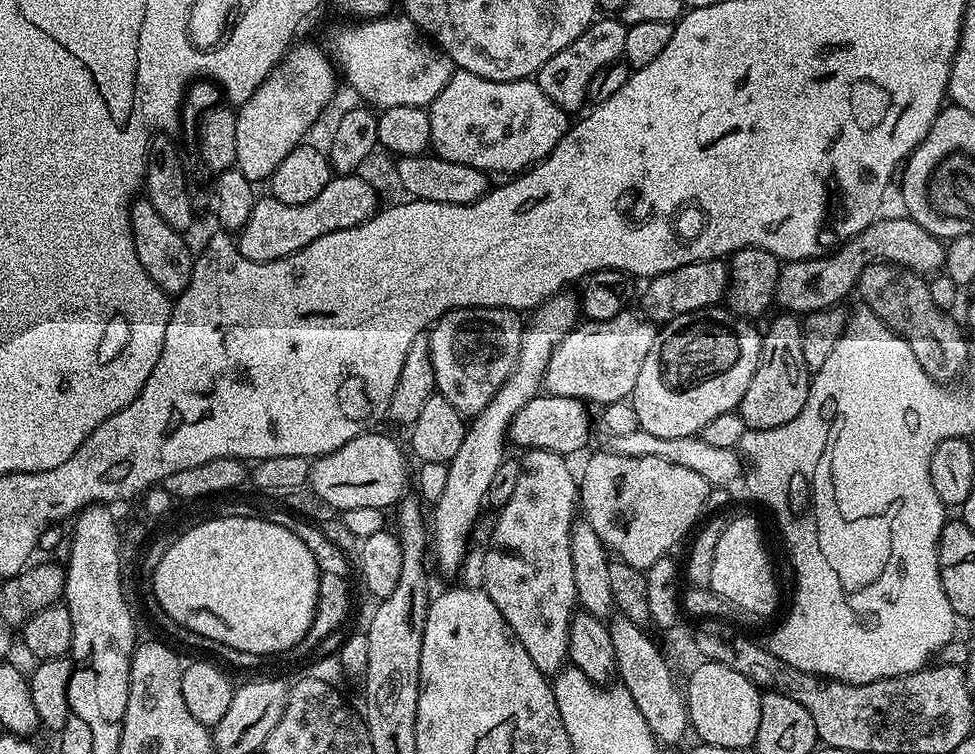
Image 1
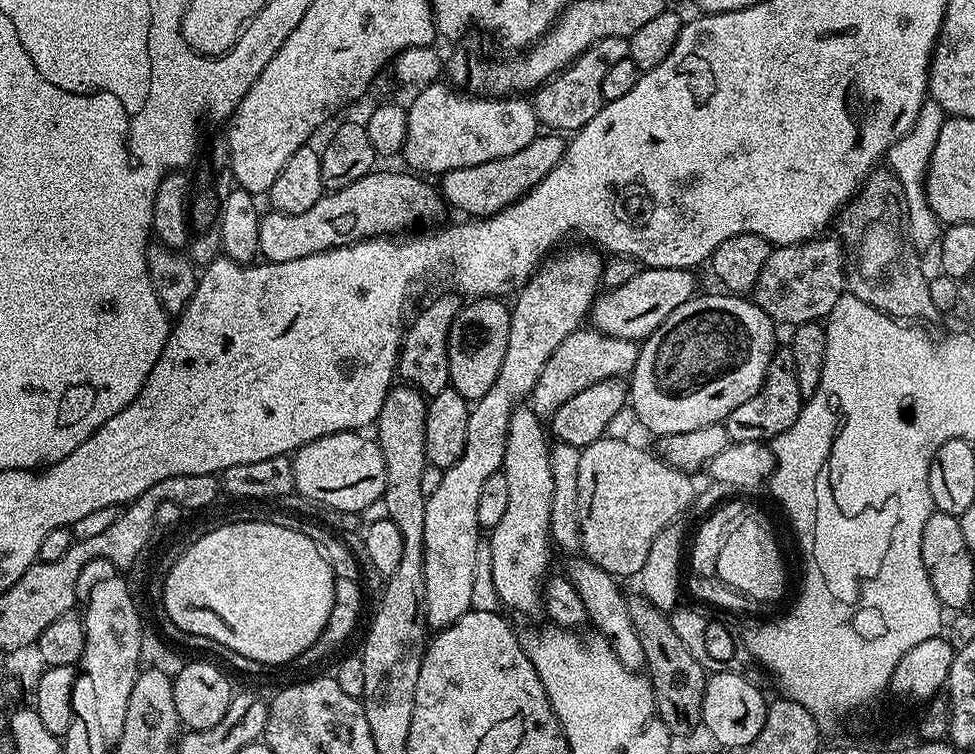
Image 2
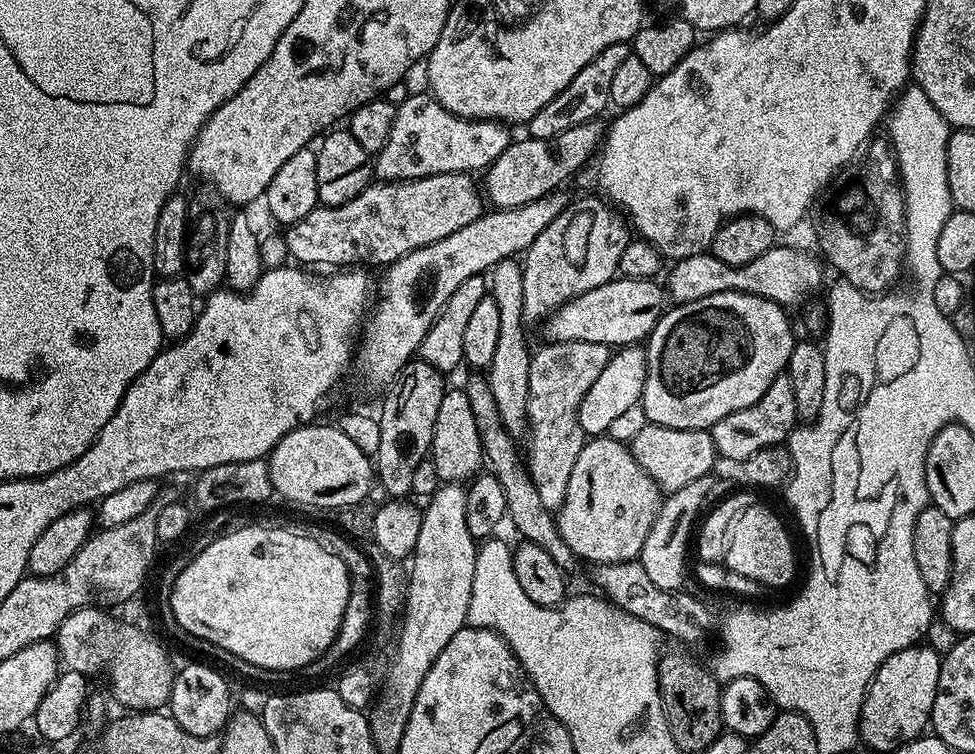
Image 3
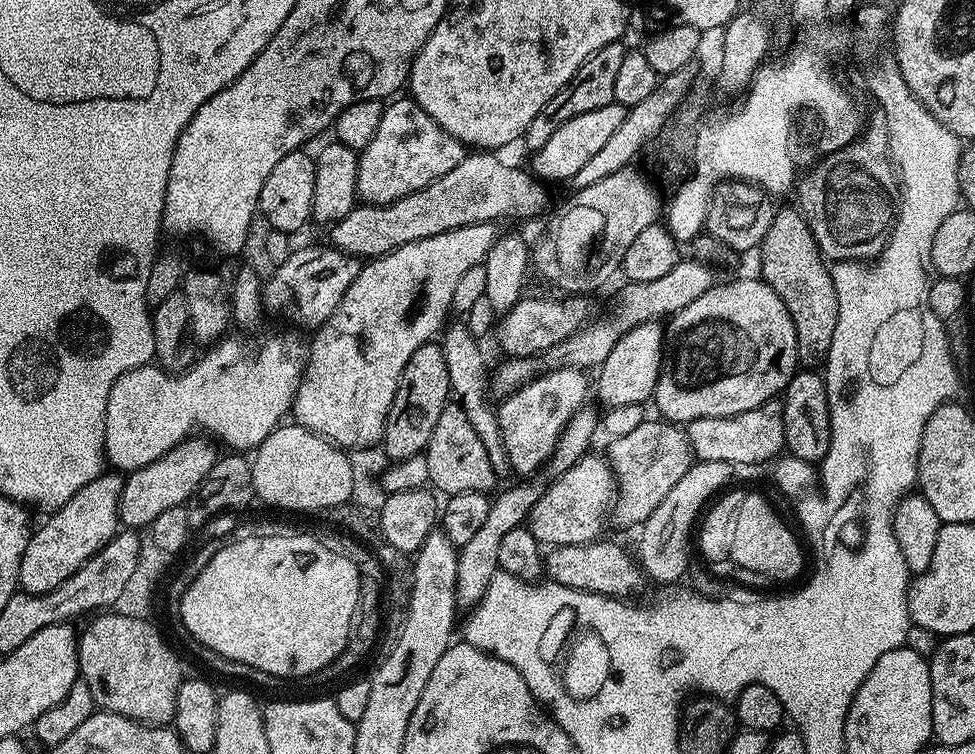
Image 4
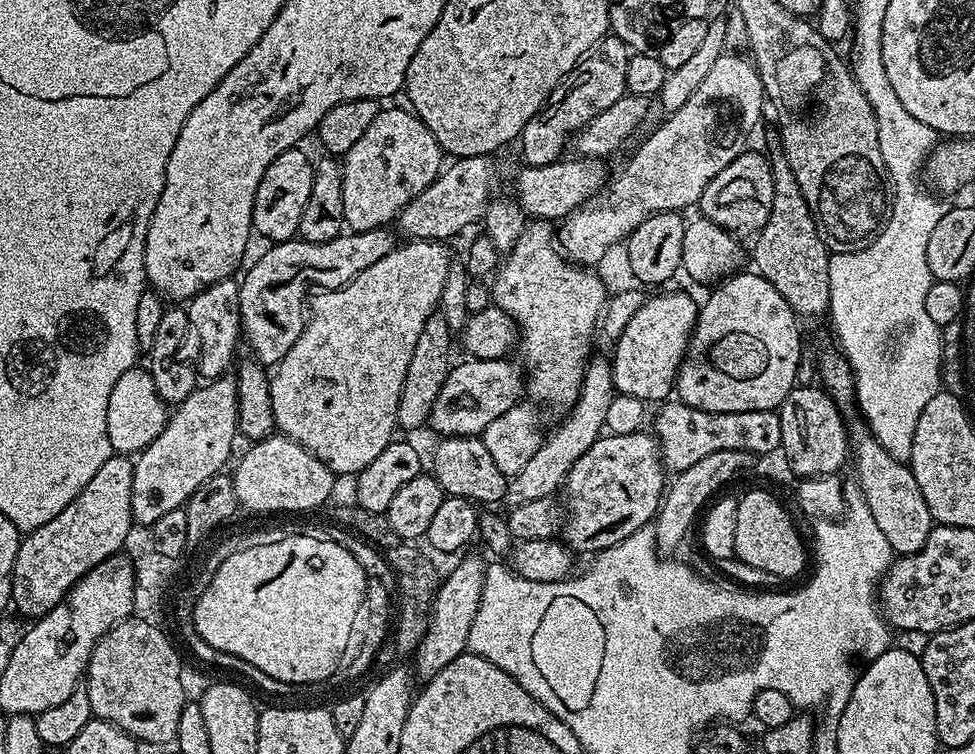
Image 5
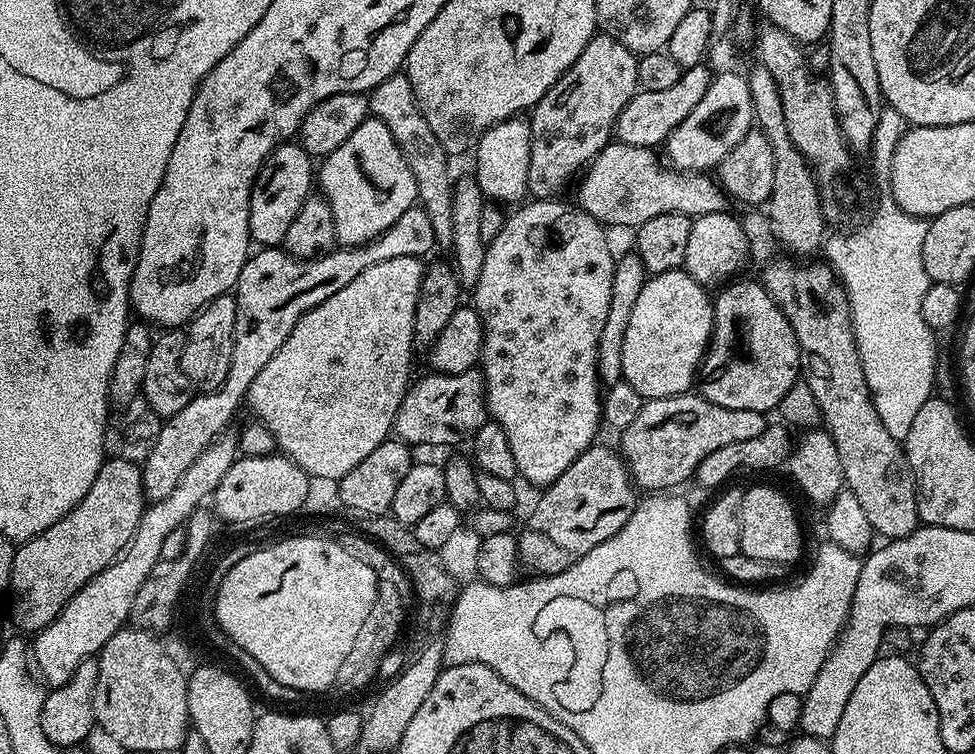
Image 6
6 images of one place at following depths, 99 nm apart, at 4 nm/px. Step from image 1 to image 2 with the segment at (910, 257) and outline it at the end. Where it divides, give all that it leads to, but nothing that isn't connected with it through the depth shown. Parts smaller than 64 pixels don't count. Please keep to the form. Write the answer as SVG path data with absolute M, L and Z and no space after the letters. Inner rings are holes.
M813 238L802 244L773 247L762 274L758 274L754 299L777 325L811 324L823 321L834 310L834 302L846 292L846 253L839 239Z

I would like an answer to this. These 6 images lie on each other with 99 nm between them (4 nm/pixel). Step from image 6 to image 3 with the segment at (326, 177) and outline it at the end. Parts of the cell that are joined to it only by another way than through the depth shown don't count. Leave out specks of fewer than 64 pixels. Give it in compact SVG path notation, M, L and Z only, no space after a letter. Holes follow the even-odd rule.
M427 91L424 92L416 92L413 96L406 97L404 101L399 101L394 122L390 126L390 136L386 138L386 144L382 146L382 150L374 156L374 172L381 181L417 180L434 174L450 174L451 172L476 174L476 171L479 173L489 168L500 157L502 150L508 148L509 129L501 121L463 120L461 116L450 114L450 110L446 110L439 104L435 96Z

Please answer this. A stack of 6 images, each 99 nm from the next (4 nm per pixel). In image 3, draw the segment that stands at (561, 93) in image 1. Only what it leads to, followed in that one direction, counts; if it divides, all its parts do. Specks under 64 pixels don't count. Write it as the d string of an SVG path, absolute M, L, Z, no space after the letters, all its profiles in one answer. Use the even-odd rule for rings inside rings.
M628 44L606 46L606 50L598 54L598 58L594 58L586 66L582 66L578 74L574 74L574 82L570 82L570 86L566 86L566 90L562 90L558 98L550 98L550 102L546 102L546 106L542 106L542 110L538 110L534 118L526 121L527 135L533 140L552 140L558 134L562 134L562 130L570 130L570 126L578 126L587 120L597 119L601 115L599 112L604 107L606 109L609 107L610 82L614 79L618 66L628 55L630 55Z

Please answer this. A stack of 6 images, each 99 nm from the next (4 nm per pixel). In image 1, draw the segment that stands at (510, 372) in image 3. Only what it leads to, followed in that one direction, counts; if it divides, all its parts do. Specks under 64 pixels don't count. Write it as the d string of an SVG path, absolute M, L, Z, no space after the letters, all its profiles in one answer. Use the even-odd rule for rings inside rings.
M541 448L523 453L518 487L514 489L514 494L510 494L510 502L499 509L497 516L500 517L492 528L492 549L489 547L484 554L483 591L487 592L490 602L498 606L518 642L526 646L526 654L530 654L534 666L538 666L538 670L545 674L555 674L565 667L570 626L578 608L570 538L572 525L578 519L580 490L577 473L572 473L568 463L557 452L547 452Z

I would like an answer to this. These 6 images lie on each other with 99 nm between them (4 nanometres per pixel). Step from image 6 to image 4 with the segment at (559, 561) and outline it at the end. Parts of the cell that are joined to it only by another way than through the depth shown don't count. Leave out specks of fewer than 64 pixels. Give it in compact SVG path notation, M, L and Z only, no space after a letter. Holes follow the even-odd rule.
M644 419L642 426L637 426L631 434L612 440L608 452L606 451L612 470L618 477L619 487L623 493L625 490L628 494L631 512L628 520L632 524L637 523L636 525L647 520L658 502L662 502L662 498L666 498L666 494L674 490L682 474L686 474L686 470L690 470L694 463L687 431L671 422L655 419Z

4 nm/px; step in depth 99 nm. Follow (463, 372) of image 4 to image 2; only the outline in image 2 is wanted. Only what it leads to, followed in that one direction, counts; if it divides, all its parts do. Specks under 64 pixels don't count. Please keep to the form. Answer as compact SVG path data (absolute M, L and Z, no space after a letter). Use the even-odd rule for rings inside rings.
M576 558L566 569L566 575L572 585L578 590L578 598L582 598L582 606L586 606L588 620L597 628L599 639L605 640L610 650L630 670L640 670L645 667L642 654L642 642L638 642L638 630L634 630L634 622L630 622L628 596L620 593L617 577L611 576L587 558Z

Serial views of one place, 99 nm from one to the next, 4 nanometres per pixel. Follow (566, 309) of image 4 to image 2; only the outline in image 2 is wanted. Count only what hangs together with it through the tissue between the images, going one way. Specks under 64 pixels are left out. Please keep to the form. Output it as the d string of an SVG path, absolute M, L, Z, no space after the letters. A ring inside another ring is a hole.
M641 267L624 285L608 288L597 295L592 301L591 327L614 338L637 342L647 340L654 330L658 330L658 326L662 326L662 322L666 322L666 318L670 318L674 310L678 310L678 306L682 306L682 302L697 295L696 274L686 268Z

